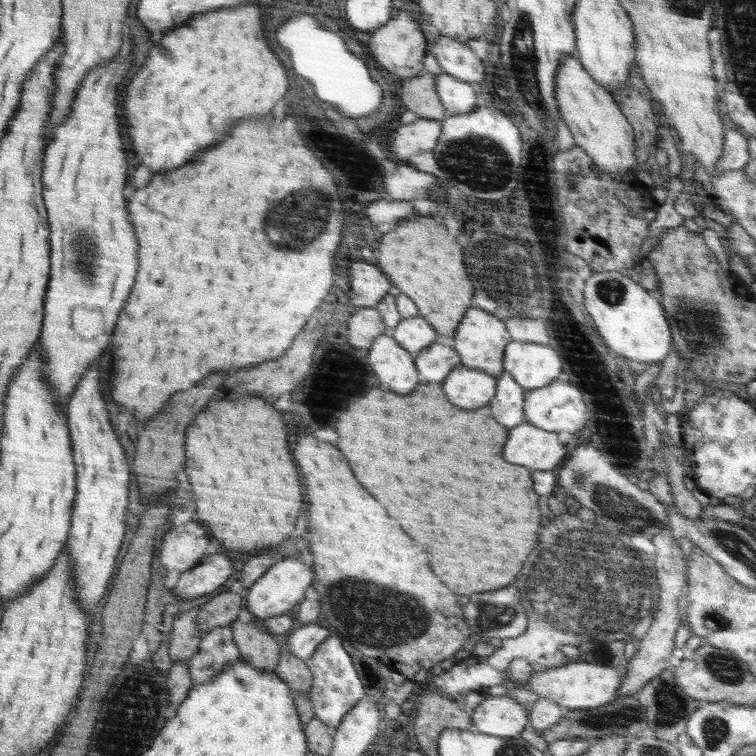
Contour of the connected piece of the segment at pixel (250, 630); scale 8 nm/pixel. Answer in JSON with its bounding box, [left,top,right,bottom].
[231,616,280,668]

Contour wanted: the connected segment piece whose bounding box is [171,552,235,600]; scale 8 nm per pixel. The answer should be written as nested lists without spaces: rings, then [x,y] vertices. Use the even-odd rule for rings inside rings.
[[[225,553],[211,554],[200,566],[184,571],[171,592],[182,600],[198,598],[222,586],[234,571],[232,560]]]

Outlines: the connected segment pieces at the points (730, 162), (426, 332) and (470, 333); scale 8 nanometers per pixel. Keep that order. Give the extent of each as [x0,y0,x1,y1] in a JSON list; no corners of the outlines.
[[715,129,751,172],[392,316,437,353],[453,308,512,378]]

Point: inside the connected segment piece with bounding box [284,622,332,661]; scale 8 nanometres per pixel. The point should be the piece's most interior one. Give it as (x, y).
(302, 642)

